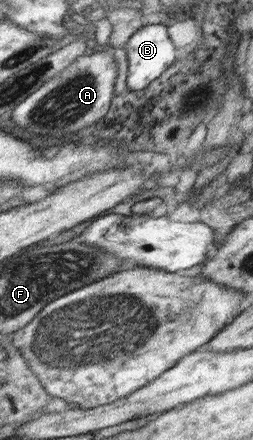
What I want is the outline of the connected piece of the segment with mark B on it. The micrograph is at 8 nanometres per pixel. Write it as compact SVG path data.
M144 23L122 46L127 59L126 89L142 89L174 62L166 26Z

